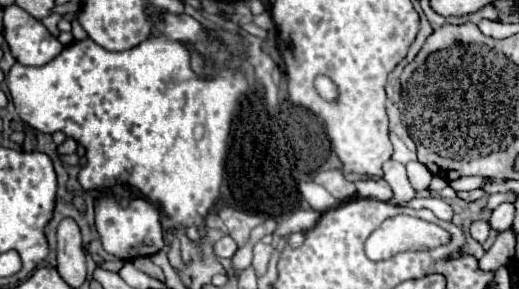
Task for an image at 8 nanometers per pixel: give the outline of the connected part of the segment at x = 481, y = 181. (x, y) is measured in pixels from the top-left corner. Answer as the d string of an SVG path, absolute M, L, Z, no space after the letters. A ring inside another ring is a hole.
M469 176L450 181L449 186L453 188L456 192L459 192L474 190L490 183L491 181L489 178Z

